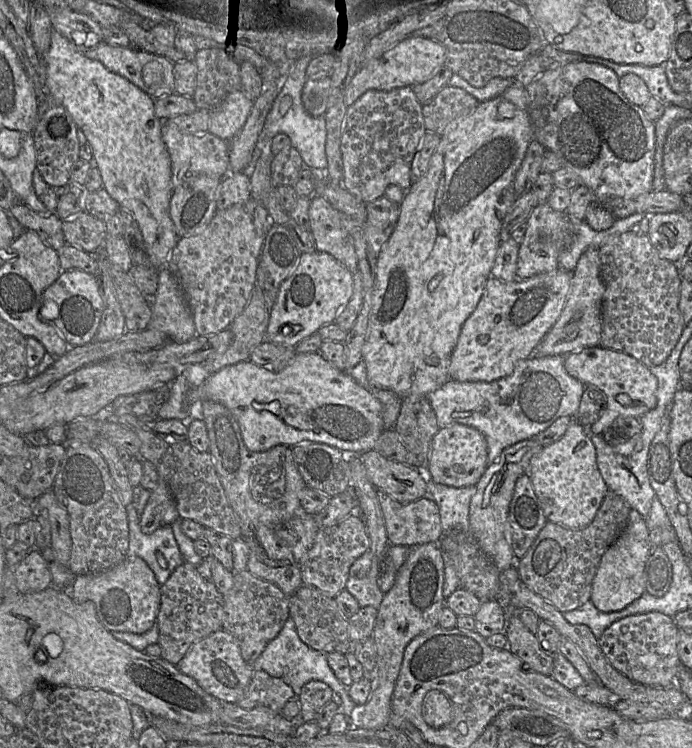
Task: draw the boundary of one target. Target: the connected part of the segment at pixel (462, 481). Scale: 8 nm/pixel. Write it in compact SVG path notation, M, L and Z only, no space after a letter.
M455 423L439 429L434 436L423 473L429 480L446 486L476 486L488 466L487 459L487 443L483 434L475 428Z

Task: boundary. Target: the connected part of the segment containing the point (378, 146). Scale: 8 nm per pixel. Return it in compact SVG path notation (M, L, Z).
M402 87L391 91L368 90L347 109L341 137L343 186L364 203L374 202L384 196L386 188L392 184L407 191L413 184L411 180L413 157L426 132L422 105L416 99L412 87Z

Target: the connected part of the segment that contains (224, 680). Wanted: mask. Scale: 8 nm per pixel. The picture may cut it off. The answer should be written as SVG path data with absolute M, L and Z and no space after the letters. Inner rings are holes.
M223 630L213 632L194 643L177 668L193 678L208 694L228 703L237 703L242 698L254 672L253 666L243 660L237 640Z

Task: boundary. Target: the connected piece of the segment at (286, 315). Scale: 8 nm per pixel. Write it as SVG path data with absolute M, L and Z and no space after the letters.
M325 252L302 253L294 272L281 284L272 306L267 341L293 347L330 323L353 293L352 273L335 257Z

